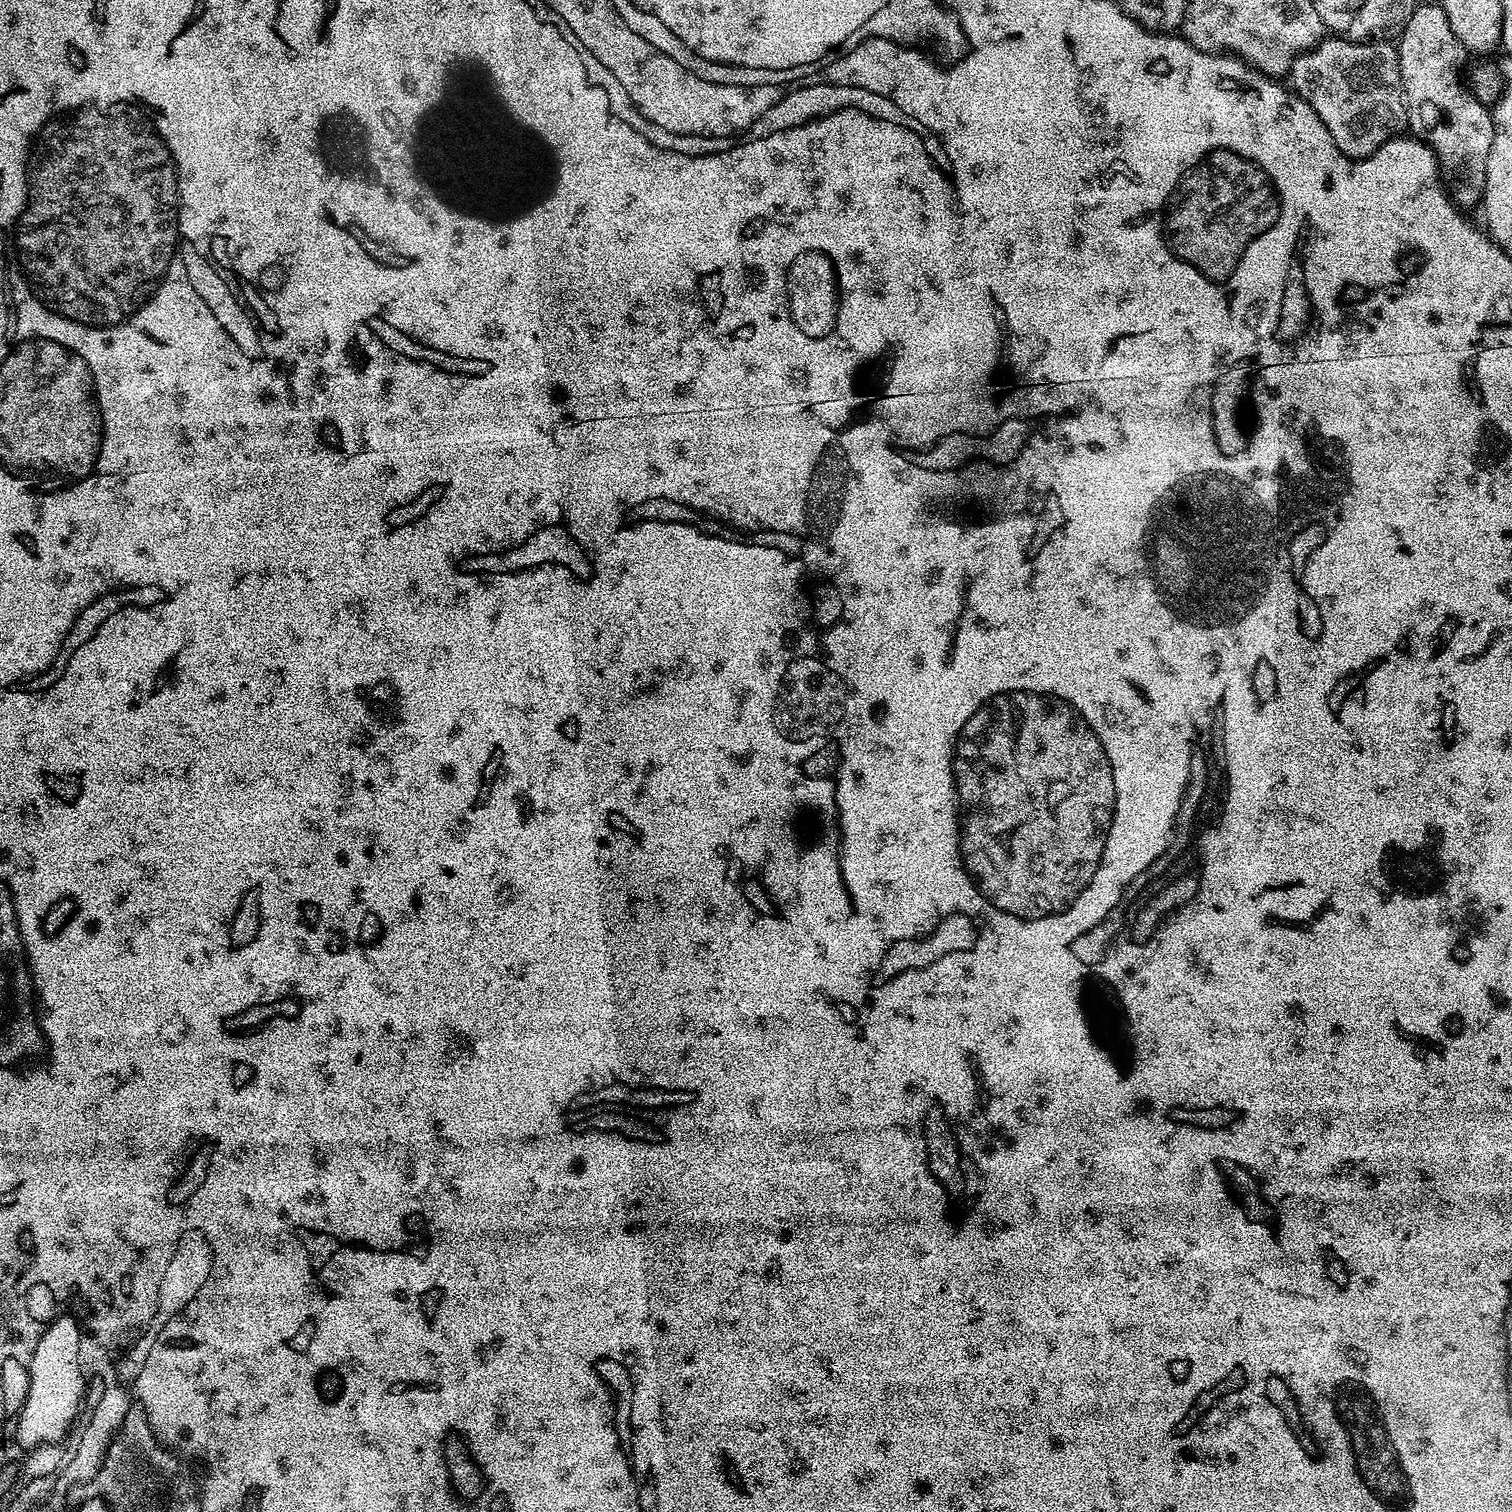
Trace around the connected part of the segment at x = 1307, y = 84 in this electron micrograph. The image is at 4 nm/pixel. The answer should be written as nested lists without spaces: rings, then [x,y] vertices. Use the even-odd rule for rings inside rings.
[[[1325,38],[1315,48],[1301,52],[1292,64],[1291,87],[1322,118],[1322,126],[1334,138],[1334,146],[1347,156],[1374,155],[1387,140],[1401,135],[1408,123],[1400,54],[1395,43],[1388,43],[1392,42]]]

